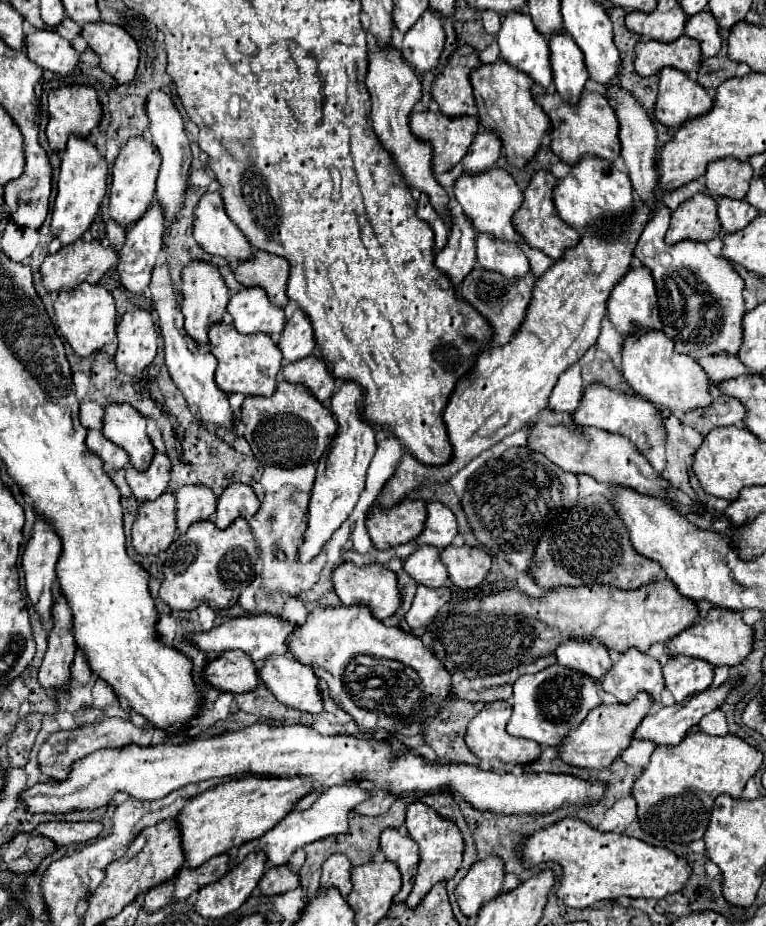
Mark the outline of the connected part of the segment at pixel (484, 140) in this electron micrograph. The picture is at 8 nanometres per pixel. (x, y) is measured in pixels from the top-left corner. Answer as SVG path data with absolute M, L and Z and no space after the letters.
M480 131L474 137L466 157L462 159L464 171L480 173L480 171L490 169L496 163L496 159L500 157L500 151L502 151L502 141L498 141L498 137L494 137L494 133L490 133L490 131Z

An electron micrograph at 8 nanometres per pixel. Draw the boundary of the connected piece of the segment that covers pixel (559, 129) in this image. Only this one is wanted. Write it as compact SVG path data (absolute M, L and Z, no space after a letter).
M582 91L582 99L578 99L578 105L570 105L568 101L562 101L558 93L536 93L536 103L544 109L544 113L550 117L550 149L554 155L558 155L564 163L574 165L582 155L594 153L606 161L614 161L620 157L620 139L618 139L618 119L608 103L608 99L594 91Z

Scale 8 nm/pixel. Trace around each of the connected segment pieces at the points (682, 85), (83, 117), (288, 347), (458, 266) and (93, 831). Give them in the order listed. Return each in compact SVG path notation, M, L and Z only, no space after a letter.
M674 67L662 69L654 111L654 117L662 125L678 129L684 121L708 113L712 103L714 101L708 91L692 81L686 73Z
M68 85L68 87L52 89L48 93L48 111L50 111L50 119L48 119L46 135L48 135L48 143L54 151L64 149L64 145L72 133L90 135L90 131L96 125L100 125L100 117L102 117L98 93L92 85Z
M296 309L294 315L286 321L284 331L280 333L278 347L284 353L284 359L288 363L294 363L294 361L304 359L314 353L316 341L314 341L312 327L310 327L310 321L304 315L304 311Z
M466 215L452 217L448 243L444 249L436 253L436 265L442 273L446 273L452 281L452 285L458 289L462 277L466 277L476 261L476 233L470 221L466 221Z
M50 821L50 823L40 823L36 833L52 839L56 845L70 845L70 843L86 843L90 839L96 839L102 833L104 825L96 821L88 823L60 823L60 821Z

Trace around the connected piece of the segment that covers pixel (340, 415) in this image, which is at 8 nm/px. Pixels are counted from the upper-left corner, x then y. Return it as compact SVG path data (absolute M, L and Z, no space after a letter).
M344 381L340 391L332 397L332 413L338 421L338 431L332 441L332 445L326 449L326 453L318 461L318 475L310 493L308 503L308 527L304 533L304 541L298 549L298 561L306 563L314 559L324 543L332 537L332 533L348 519L352 509L358 503L360 493L364 491L366 481L366 469L376 453L376 431L362 419L360 407L362 407L364 393L354 381Z

